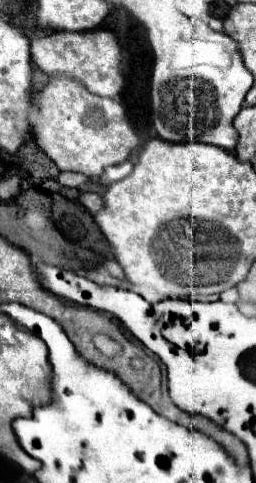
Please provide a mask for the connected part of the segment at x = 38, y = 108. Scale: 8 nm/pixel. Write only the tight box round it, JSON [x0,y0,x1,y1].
[29,75,139,179]

